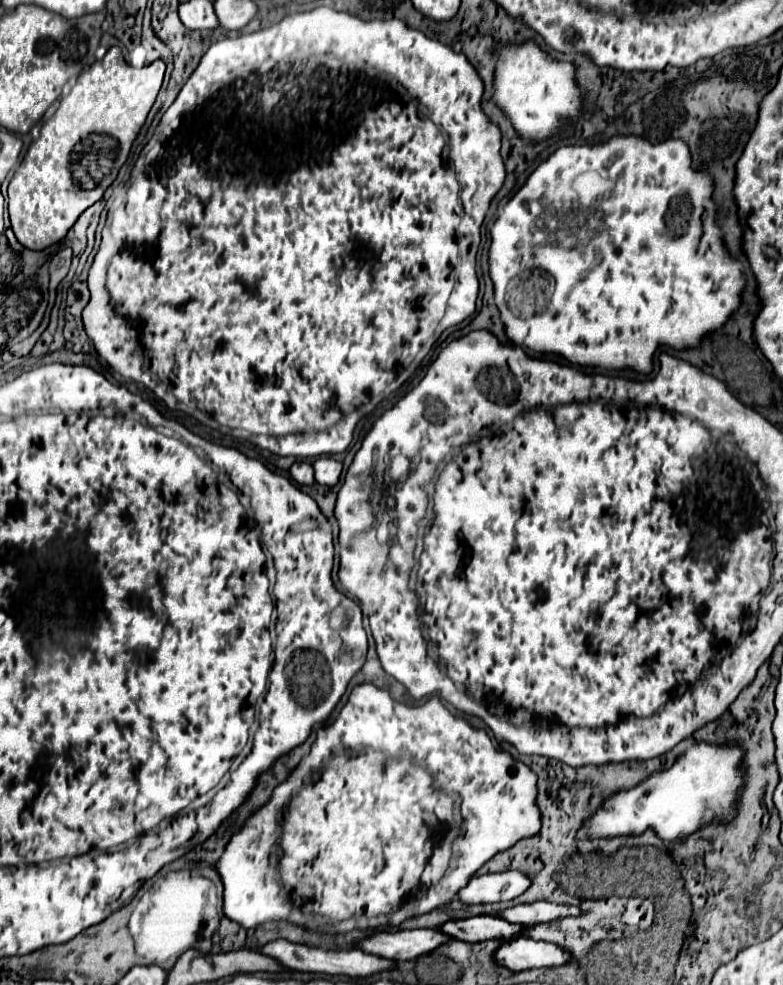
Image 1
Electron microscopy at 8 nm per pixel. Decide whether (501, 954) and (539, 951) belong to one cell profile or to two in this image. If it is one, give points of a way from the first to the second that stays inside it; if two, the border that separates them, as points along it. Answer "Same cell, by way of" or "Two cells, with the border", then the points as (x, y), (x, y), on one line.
Same cell, by way of (520, 953)

